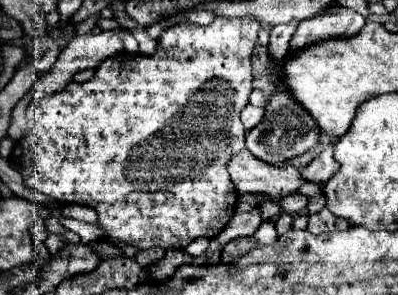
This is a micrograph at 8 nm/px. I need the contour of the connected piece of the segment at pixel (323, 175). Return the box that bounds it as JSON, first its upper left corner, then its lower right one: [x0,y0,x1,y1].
[301,143,339,183]

